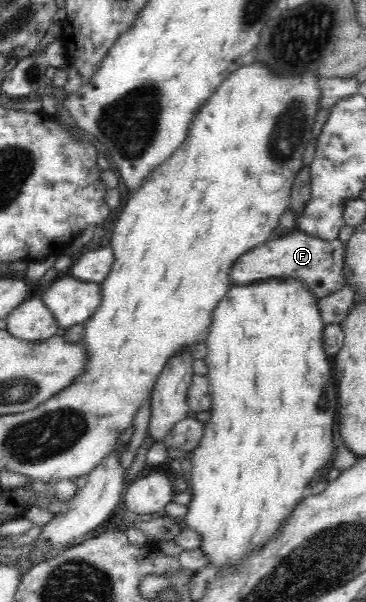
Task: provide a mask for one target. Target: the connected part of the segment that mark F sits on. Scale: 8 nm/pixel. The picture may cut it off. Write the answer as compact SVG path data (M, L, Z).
M298 230L273 239L240 255L230 267L229 281L232 286L246 286L267 278L297 278L311 290L317 299L327 297L345 286L345 248L341 240L323 240Z

